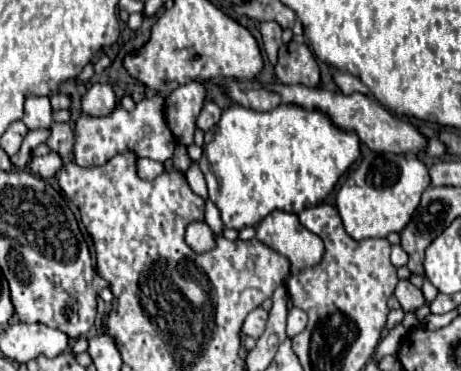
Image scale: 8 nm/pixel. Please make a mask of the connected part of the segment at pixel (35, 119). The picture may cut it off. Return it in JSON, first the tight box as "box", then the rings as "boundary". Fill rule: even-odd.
{"box":[21,95,53,129],"boundary":[[[29,95],[25,99],[25,113],[21,121],[27,125],[27,129],[49,129],[53,123],[49,97]]]}

